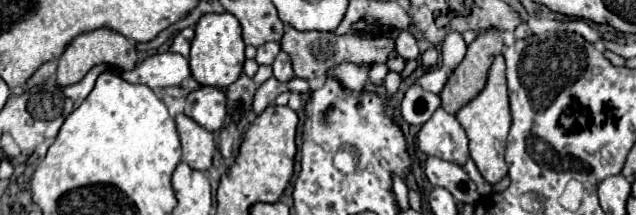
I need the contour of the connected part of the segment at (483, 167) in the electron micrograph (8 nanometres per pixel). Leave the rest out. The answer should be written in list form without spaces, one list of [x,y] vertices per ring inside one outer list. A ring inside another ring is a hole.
[[[496,55],[490,71],[486,87],[474,97],[470,103],[466,103],[458,113],[456,119],[464,127],[468,139],[470,139],[470,157],[474,159],[478,171],[488,183],[498,183],[506,173],[506,161],[504,161],[504,149],[506,149],[506,135],[510,129],[510,107],[508,107],[508,91],[506,91],[506,77],[504,77],[504,57]]]

